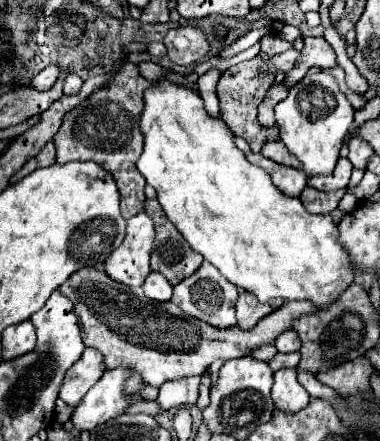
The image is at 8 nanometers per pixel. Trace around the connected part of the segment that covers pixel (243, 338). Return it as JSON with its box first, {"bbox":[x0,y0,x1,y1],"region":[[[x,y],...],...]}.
{"bbox":[60,268,314,388],"region":[[[98,268],[76,270],[76,274],[60,286],[60,292],[74,302],[82,340],[86,346],[104,354],[106,368],[112,370],[128,364],[144,378],[146,384],[156,388],[168,380],[202,376],[216,360],[226,362],[236,356],[246,356],[252,348],[274,342],[276,336],[288,330],[290,324],[302,314],[314,312],[310,302],[284,302],[278,310],[262,318],[252,330],[242,332],[236,326],[228,330],[212,330],[212,326],[204,326],[204,322],[188,318],[172,302],[152,302],[142,288],[112,282],[112,278]]]}

